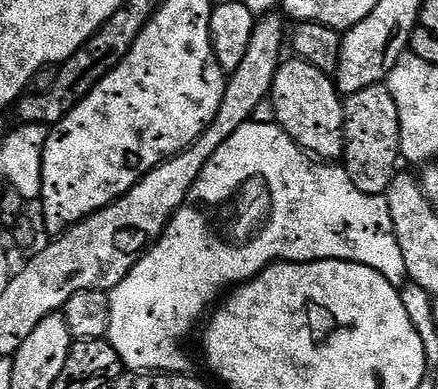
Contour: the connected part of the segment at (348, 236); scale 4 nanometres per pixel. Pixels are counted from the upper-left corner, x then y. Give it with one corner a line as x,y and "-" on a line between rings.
281,128
276,131
276,192
272,209
274,226
280,229
281,238
290,242
288,262
345,260
378,270
391,284
405,283
408,271
406,262
402,262
402,246
398,246
394,222
390,222
387,199
362,194
350,182
350,174
343,166
313,158

